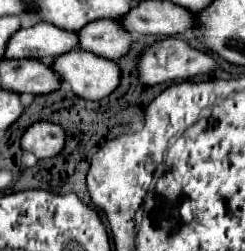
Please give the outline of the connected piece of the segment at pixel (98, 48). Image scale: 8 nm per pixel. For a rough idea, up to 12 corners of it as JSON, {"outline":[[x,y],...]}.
{"outline":[[121,19],[81,29],[81,49],[113,61],[135,39]]}

